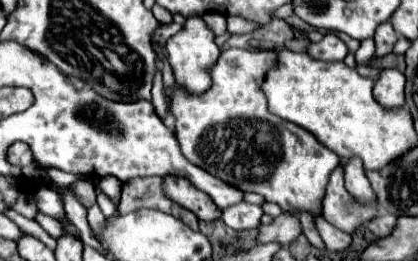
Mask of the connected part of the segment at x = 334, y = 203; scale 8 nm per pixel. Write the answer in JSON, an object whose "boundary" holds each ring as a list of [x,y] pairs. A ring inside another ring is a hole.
{"boundary":[[[336,167],[330,173],[330,183],[322,203],[322,217],[326,217],[326,221],[330,221],[334,227],[354,233],[354,229],[358,229],[362,223],[378,217],[378,205],[372,201],[370,211],[364,211],[364,205],[358,205],[358,201],[354,201],[354,197],[350,197],[346,191],[342,169]]]}

